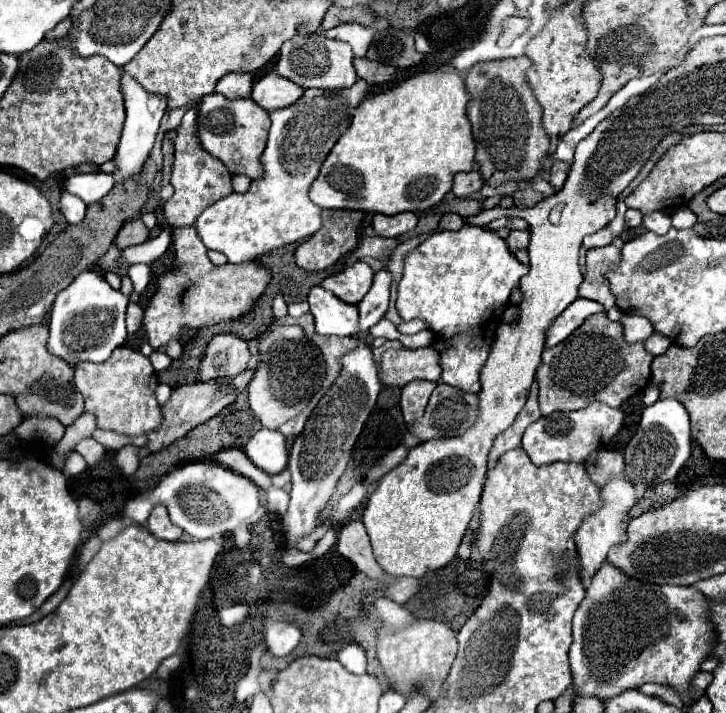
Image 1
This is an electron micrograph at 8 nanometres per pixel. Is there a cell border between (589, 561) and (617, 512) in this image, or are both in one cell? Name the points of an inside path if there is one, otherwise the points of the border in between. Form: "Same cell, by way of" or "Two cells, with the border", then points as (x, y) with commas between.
Same cell, by way of (604, 538)

